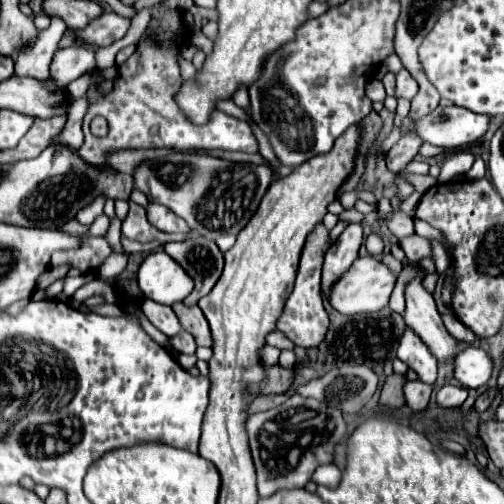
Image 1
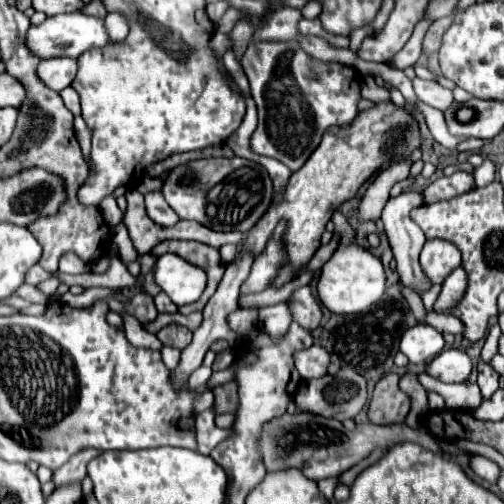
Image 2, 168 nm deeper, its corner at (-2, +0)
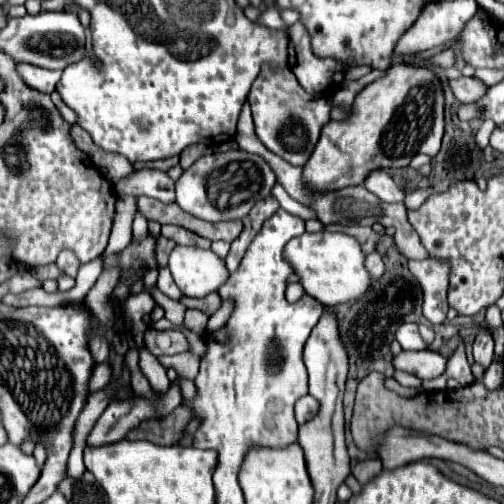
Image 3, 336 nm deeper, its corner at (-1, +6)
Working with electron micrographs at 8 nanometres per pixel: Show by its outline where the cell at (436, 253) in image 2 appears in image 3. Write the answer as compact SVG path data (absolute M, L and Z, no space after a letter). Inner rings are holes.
M427 257L423 261L409 261L409 273L419 281L423 291L423 315L431 325L439 325L447 315L447 287L449 261Z

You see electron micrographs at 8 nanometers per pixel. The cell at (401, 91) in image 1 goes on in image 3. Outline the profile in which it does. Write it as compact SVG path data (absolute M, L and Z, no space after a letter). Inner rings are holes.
M459 77L459 79L451 81L449 85L451 85L451 91L453 91L455 99L461 101L461 103L477 101L481 97L481 93L487 91L487 87L473 77Z

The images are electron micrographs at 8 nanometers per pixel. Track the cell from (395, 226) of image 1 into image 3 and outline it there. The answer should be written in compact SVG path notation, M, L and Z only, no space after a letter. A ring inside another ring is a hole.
M373 171L367 179L365 179L365 187L377 195L381 201L385 203L403 203L405 193L395 185L395 181L383 173L383 171Z

